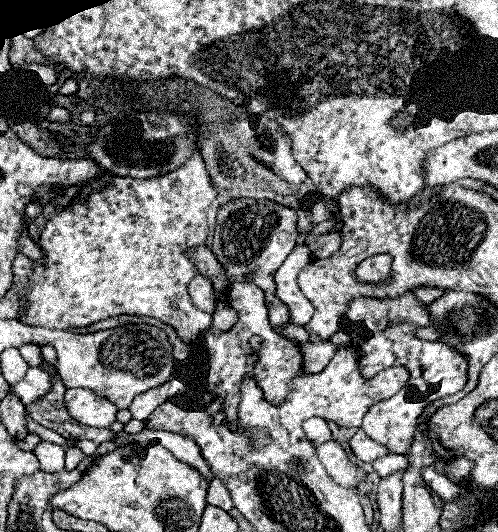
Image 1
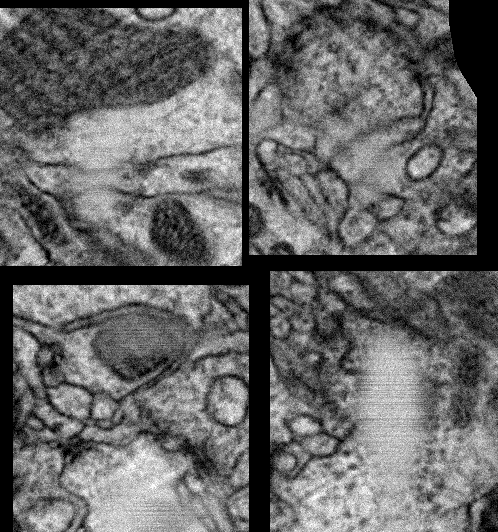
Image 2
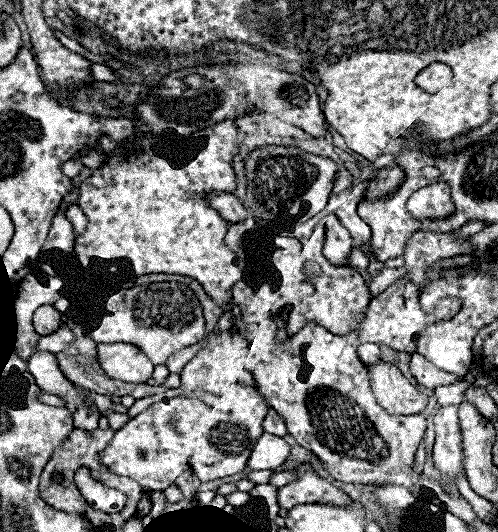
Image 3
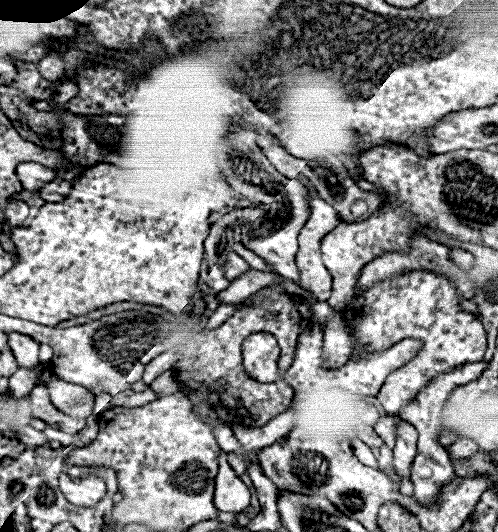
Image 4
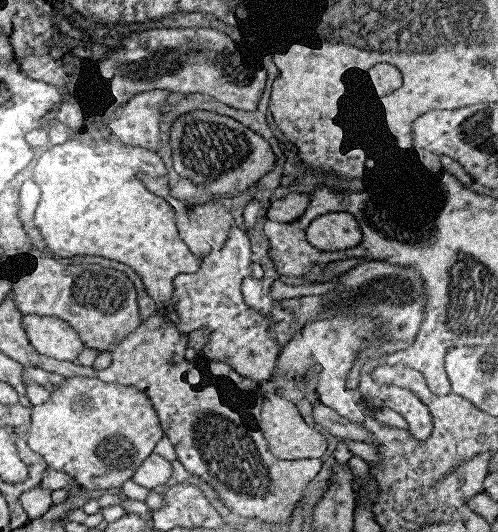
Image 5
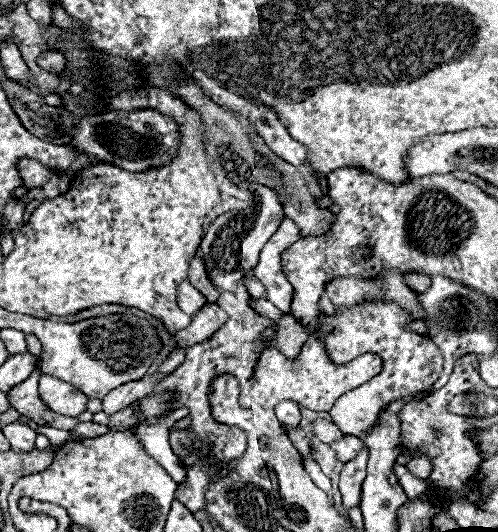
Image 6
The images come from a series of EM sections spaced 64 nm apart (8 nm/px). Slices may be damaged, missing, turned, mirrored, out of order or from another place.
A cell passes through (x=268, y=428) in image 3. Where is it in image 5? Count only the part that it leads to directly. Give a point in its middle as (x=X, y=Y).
(x=166, y=449)

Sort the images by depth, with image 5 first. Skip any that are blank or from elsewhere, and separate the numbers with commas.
5, 3, 1, 6, 4, 2

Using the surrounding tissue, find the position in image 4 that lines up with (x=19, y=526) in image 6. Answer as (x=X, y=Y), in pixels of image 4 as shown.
(x=68, y=498)

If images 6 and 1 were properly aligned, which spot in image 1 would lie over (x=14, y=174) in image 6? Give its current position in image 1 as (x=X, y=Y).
(x=20, y=192)

